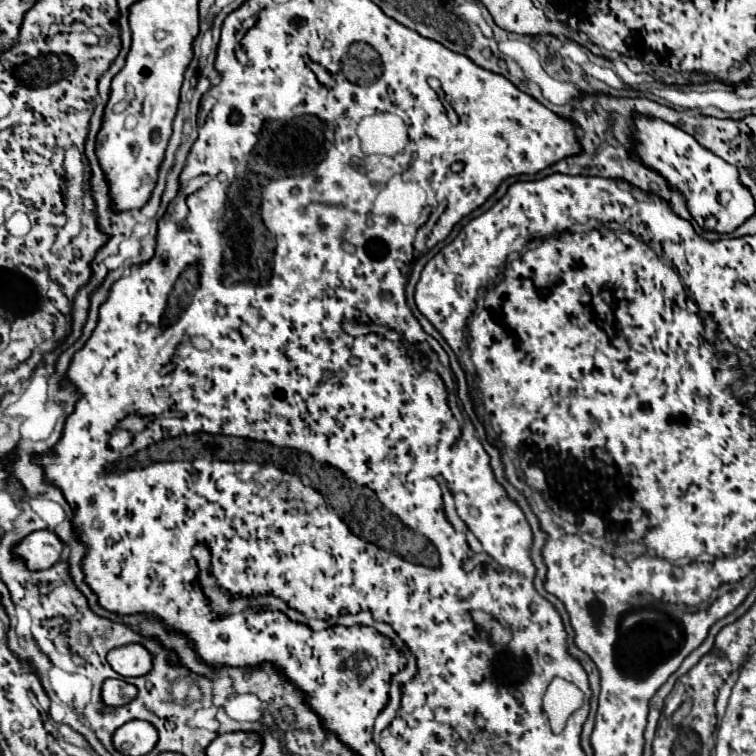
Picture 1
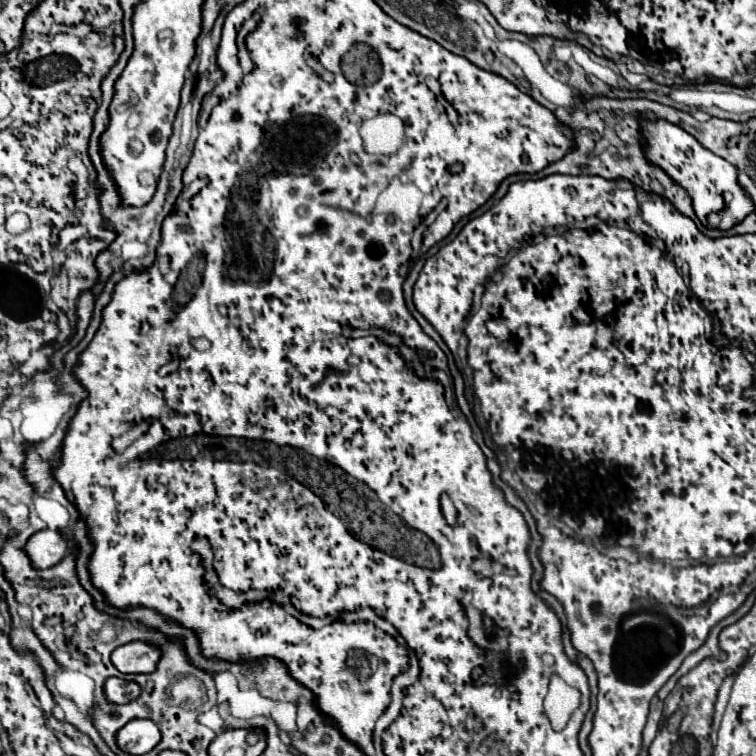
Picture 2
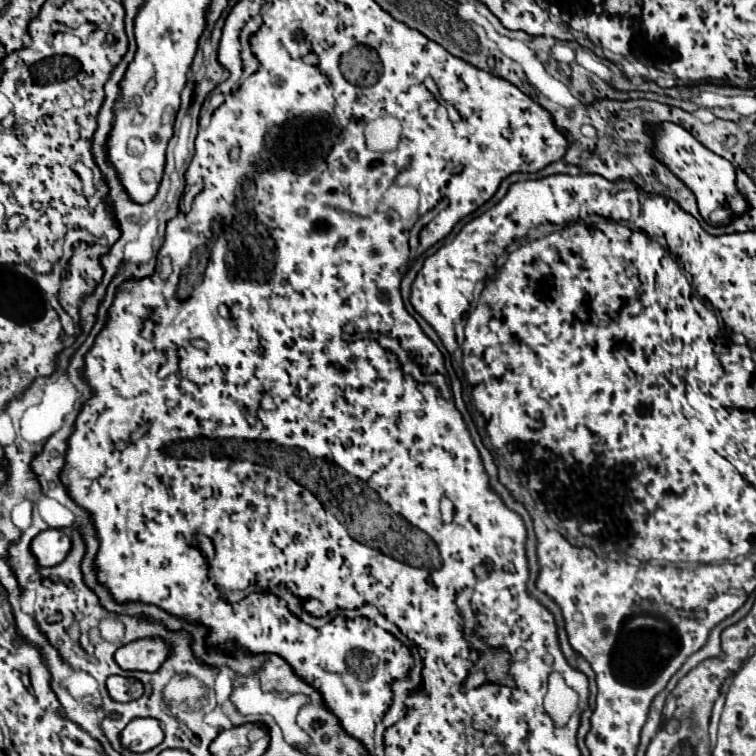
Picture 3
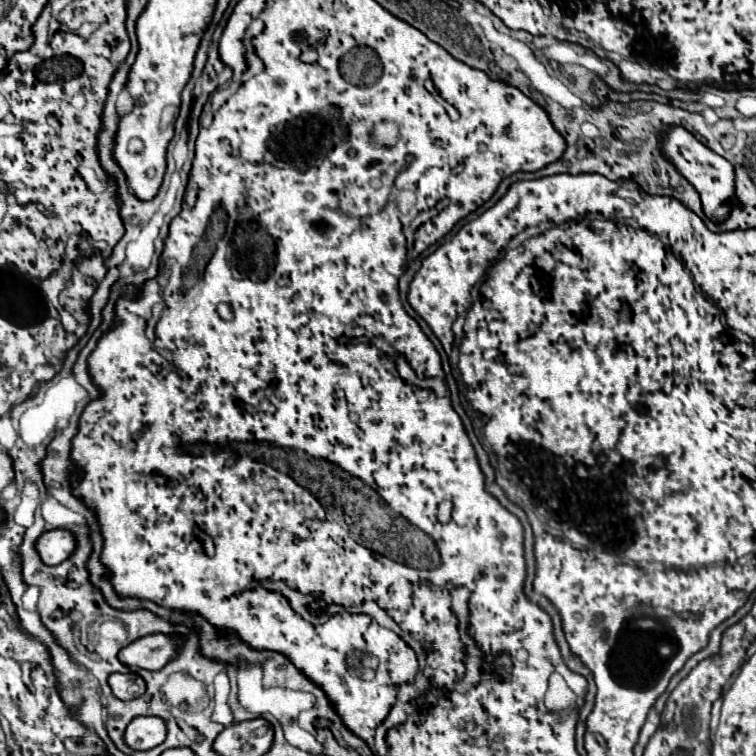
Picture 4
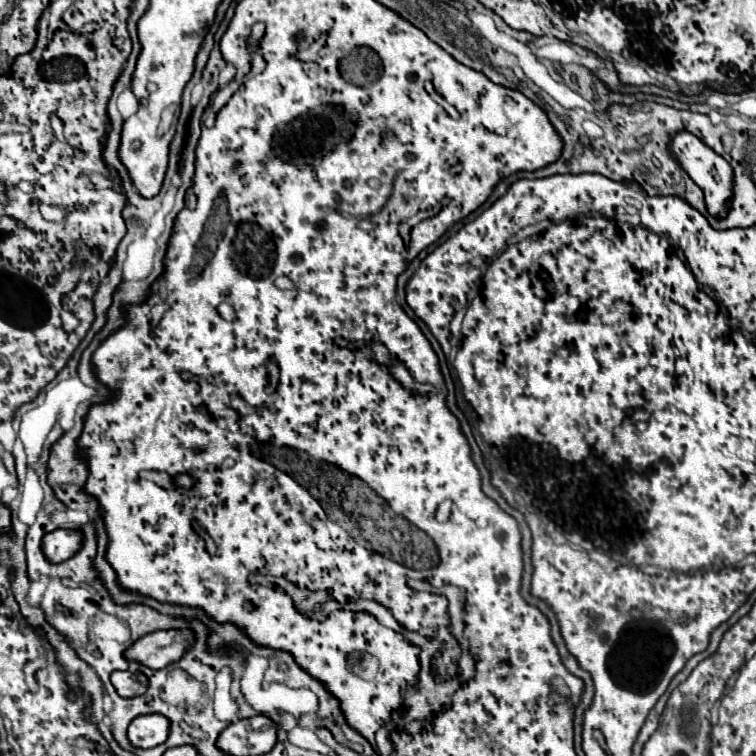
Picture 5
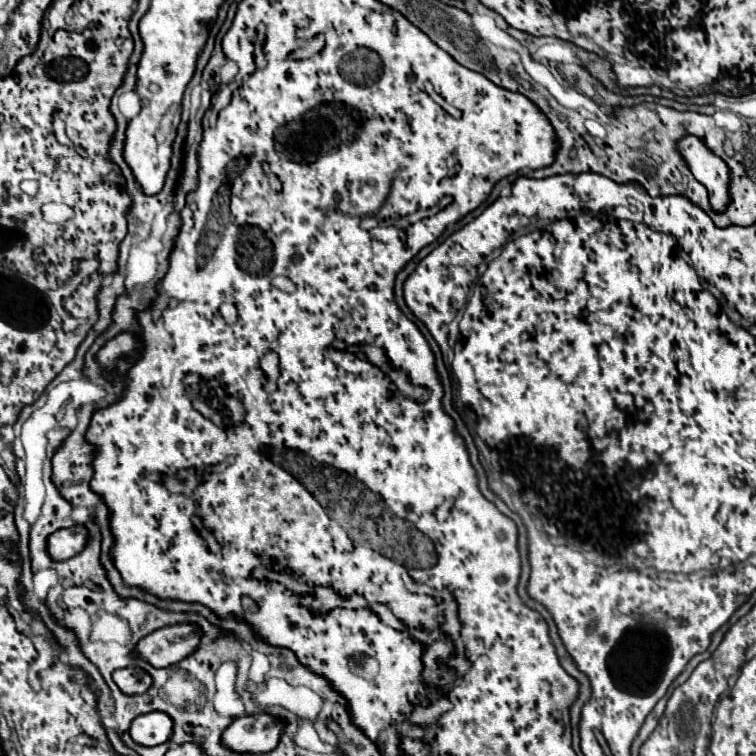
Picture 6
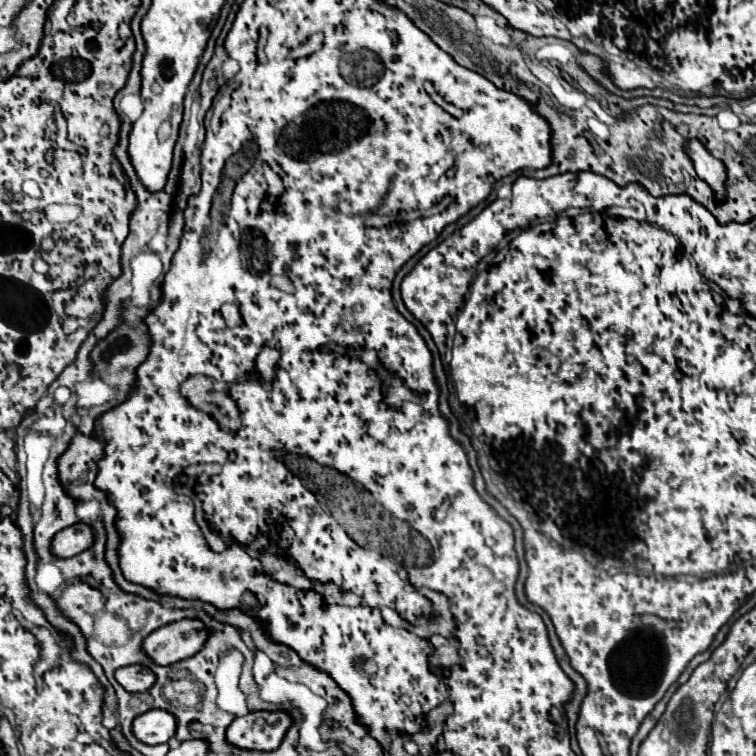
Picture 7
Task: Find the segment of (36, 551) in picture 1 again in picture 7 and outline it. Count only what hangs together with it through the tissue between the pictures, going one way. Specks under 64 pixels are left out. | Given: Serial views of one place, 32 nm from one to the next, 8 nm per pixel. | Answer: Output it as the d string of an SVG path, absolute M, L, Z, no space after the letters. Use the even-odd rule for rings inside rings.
M78 522L74 526L68 526L64 530L60 530L54 540L52 540L52 552L60 558L70 558L76 556L84 550L88 550L92 546L94 540L94 530L92 526Z

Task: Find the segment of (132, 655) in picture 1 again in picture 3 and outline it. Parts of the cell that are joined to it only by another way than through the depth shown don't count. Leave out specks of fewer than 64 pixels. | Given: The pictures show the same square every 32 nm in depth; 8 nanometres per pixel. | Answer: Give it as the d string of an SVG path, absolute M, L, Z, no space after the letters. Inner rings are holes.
M144 638L122 646L114 658L124 670L156 672L170 656L170 646L164 638Z

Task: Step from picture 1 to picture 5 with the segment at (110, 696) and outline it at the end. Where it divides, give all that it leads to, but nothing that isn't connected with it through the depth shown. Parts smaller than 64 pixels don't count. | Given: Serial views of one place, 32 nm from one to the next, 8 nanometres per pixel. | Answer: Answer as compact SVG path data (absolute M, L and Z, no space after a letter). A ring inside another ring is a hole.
M118 670L118 672L112 672L110 678L112 678L112 684L116 686L118 694L124 698L140 696L148 688L148 678L138 670L134 674L130 674L130 670Z

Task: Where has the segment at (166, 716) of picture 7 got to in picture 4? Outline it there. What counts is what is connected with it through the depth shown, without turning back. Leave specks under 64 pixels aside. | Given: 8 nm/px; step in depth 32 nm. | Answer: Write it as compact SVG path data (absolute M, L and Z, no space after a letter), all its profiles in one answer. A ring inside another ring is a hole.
M138 716L126 728L126 744L134 750L150 750L164 742L166 724L158 716Z

